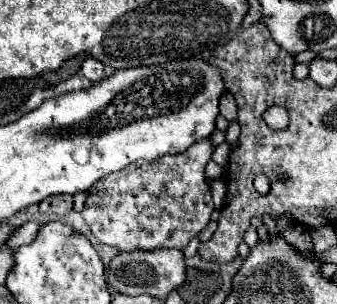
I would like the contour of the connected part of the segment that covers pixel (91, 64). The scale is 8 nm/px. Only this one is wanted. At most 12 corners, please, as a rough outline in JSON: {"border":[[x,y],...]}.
{"border":[[94,57],[82,63],[82,73],[92,83],[104,77],[104,65]]}

